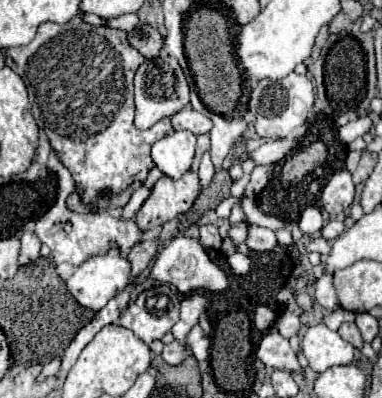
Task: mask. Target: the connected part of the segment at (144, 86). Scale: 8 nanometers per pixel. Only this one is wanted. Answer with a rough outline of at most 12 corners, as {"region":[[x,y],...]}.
{"region":[[146,59],[134,77],[138,129],[190,103],[178,61]]}

